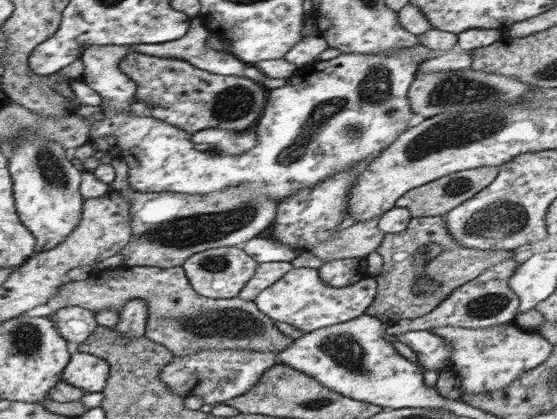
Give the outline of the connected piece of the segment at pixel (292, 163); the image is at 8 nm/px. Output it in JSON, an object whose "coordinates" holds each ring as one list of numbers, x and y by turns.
{"coordinates":[[415,45,414,49,405,49,404,51,395,51,394,53,387,53,383,51,383,54,379,53,367,53,367,54,351,54,341,53,333,58,323,61,312,61,303,66,303,72,300,78,297,79,291,77,291,80,287,84,280,86,279,88,271,88,270,97,267,98,267,104,263,109,262,117,258,120,256,126,256,143,245,152,235,155,225,155,221,153,215,153,210,150,199,151,193,147,194,141,190,138,190,133,187,133,179,127,168,125,166,122,154,119,148,114,141,116,135,116,129,114,127,108,121,108,121,110,115,110,115,114,111,110,105,110,103,106,123,106,123,102,115,102,115,100,103,100,101,98,100,114,104,115,103,119,93,120,90,124,89,138,93,140,99,137,113,137,115,139,114,146,119,147,121,152,117,158,121,159,127,165,127,184,131,190,137,190,141,193,185,193,190,195,204,195,207,193,213,193,219,189,237,187,239,184,246,185,251,190,251,193,255,193,256,196,269,197,275,202,283,200,285,197,289,197,291,193,297,193,299,189,310,188,315,186,319,181,325,181,327,177,334,177,336,174,342,173,343,170,349,170,351,166,357,166,359,161,366,160,367,157,373,156,372,152,381,152,384,148,387,148,405,129,407,129,407,122,413,118,413,112,408,105,406,97,407,89,414,79,418,64,425,59,433,58,437,54,447,51,434,51,428,49,426,46]]}

